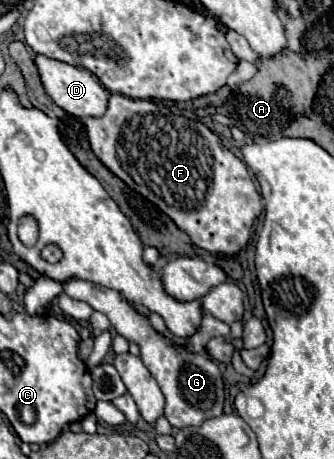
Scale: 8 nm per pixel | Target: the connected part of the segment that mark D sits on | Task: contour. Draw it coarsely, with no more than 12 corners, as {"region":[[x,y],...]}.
{"region":[[37,54],[45,92],[77,118],[103,116],[97,76]]}

